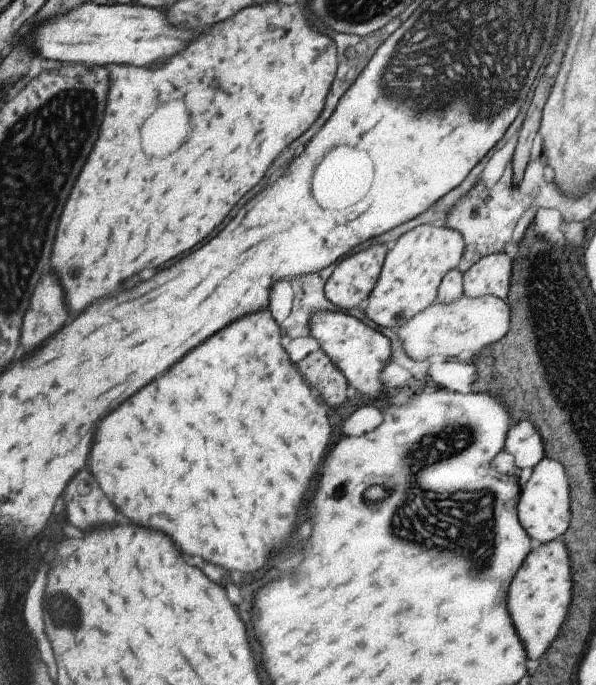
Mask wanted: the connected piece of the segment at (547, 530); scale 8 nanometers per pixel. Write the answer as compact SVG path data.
M548 455L536 464L530 479L521 486L517 515L522 528L532 540L547 543L566 534L572 516L570 504L569 476L562 463Z

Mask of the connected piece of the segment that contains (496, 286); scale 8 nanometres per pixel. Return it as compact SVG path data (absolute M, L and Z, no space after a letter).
M492 253L480 258L463 272L463 296L494 295L505 300L512 267L513 259L506 253Z

